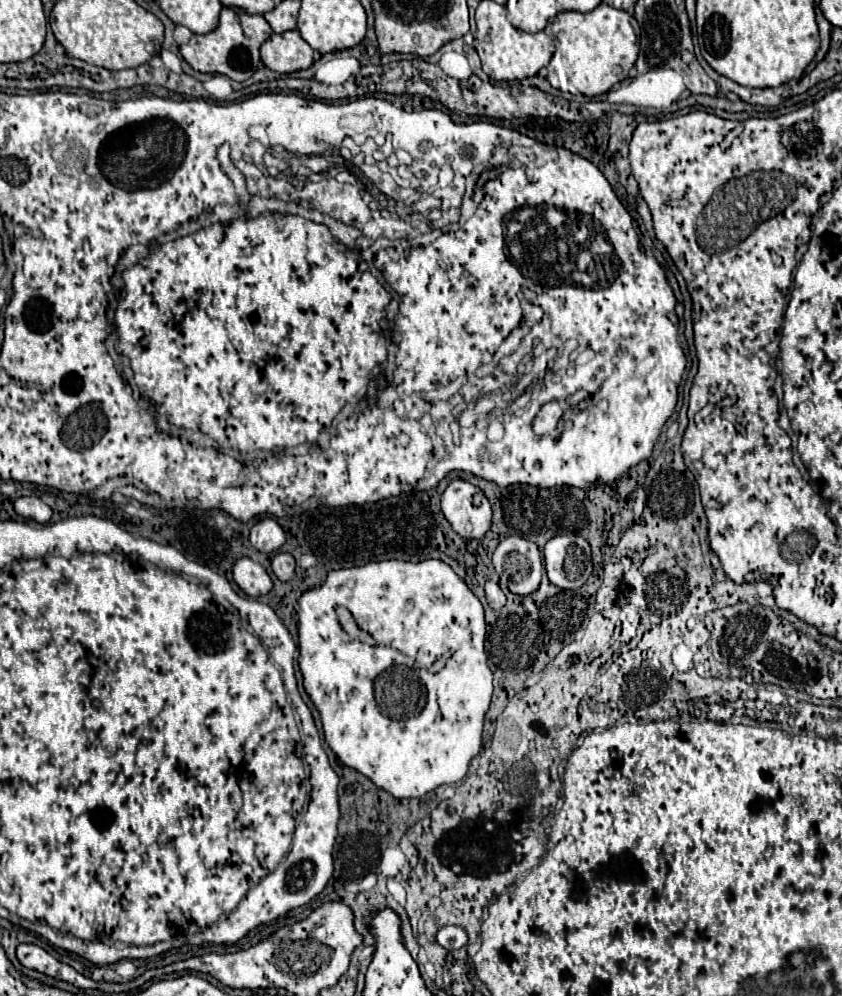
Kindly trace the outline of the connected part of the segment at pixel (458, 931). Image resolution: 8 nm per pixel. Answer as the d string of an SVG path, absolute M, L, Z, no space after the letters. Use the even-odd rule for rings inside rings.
M449 924L449 926L445 926L445 928L439 930L439 934L437 934L437 942L439 942L445 950L457 950L457 948L467 946L467 942L469 942L469 934L467 934L465 928L455 926L455 924Z

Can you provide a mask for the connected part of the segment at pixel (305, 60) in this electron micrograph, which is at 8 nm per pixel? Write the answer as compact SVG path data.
M297 30L271 34L261 46L261 60L269 70L289 74L313 64L313 48L301 38Z

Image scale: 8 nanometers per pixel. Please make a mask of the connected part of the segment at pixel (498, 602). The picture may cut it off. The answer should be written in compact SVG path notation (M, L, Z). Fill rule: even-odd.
M487 580L487 584L485 584L485 596L487 596L487 602L489 602L489 606L493 610L501 610L505 606L505 602L507 602L503 590L493 580Z

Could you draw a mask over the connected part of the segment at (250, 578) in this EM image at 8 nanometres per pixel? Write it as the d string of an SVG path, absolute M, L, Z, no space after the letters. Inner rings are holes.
M239 558L233 564L233 578L235 578L237 586L251 598L267 594L273 586L265 568L261 564L253 562L251 558Z

